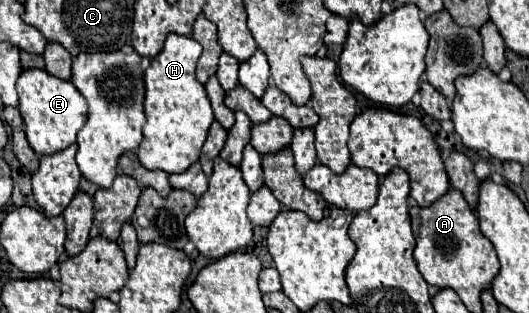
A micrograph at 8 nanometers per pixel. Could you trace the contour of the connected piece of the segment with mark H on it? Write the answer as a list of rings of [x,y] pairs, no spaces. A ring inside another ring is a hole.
[[[170,34],[164,50],[152,60],[146,70],[146,126],[144,142],[140,144],[138,160],[148,170],[164,170],[166,174],[186,172],[188,166],[198,162],[208,128],[214,114],[204,86],[196,78],[196,62],[202,46],[192,36]]]

